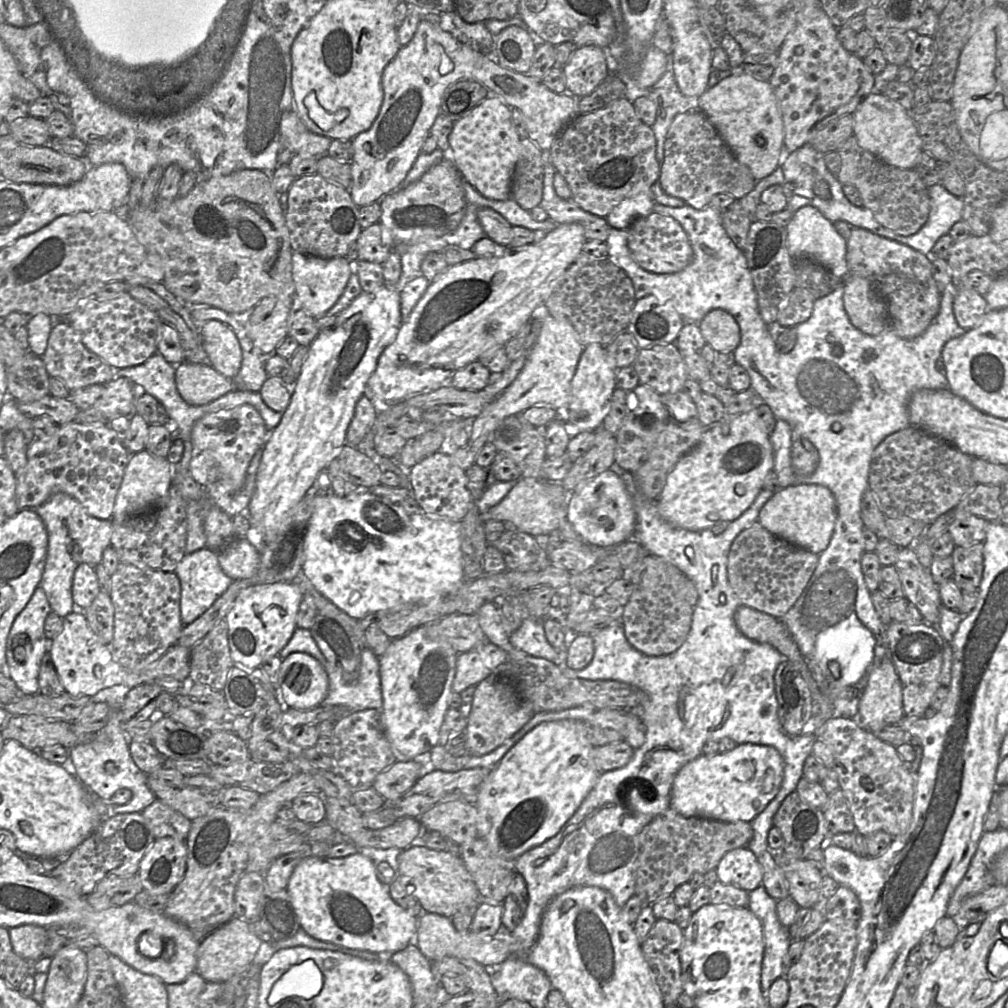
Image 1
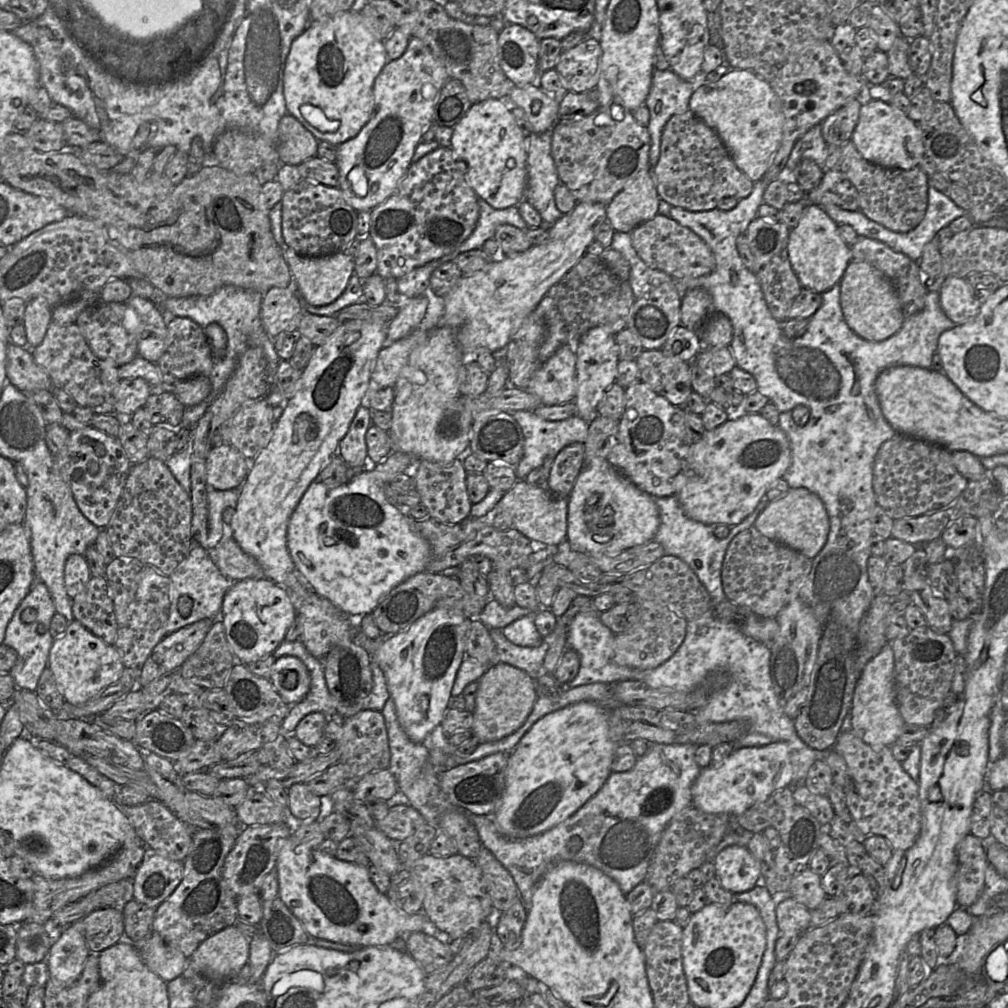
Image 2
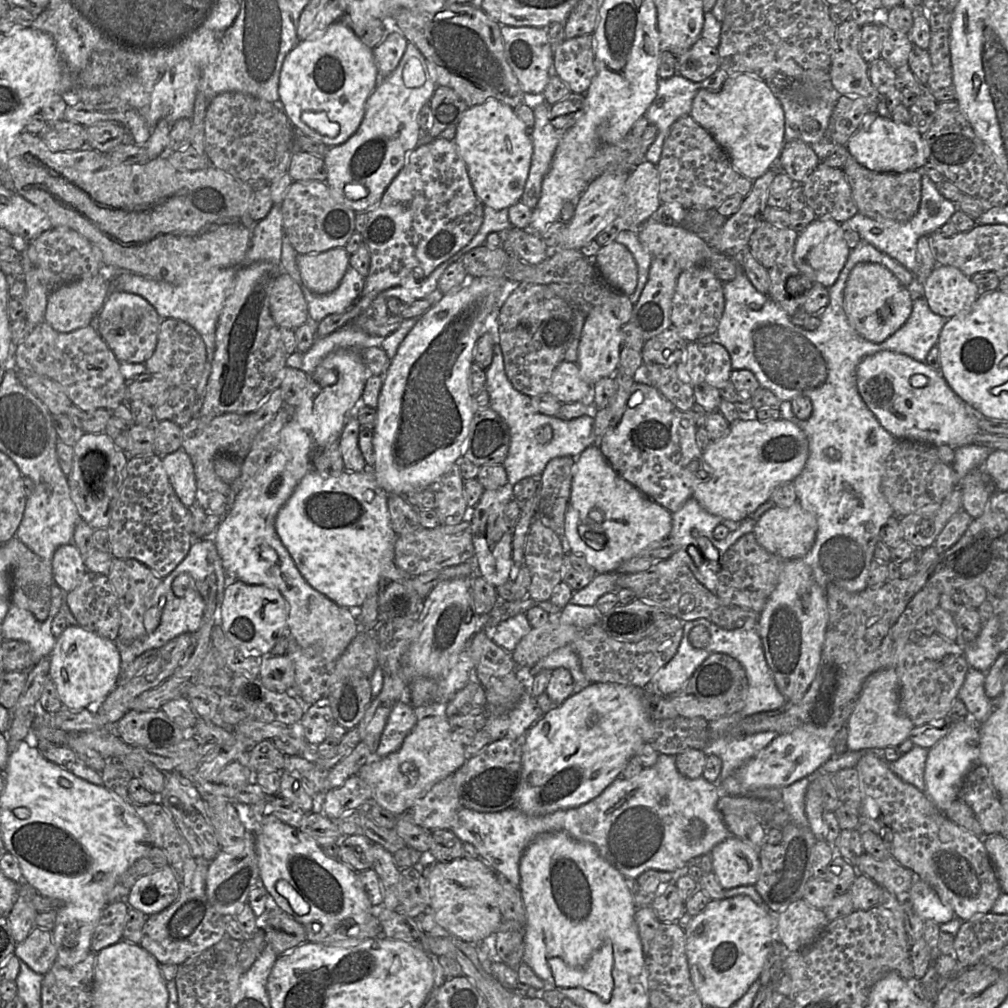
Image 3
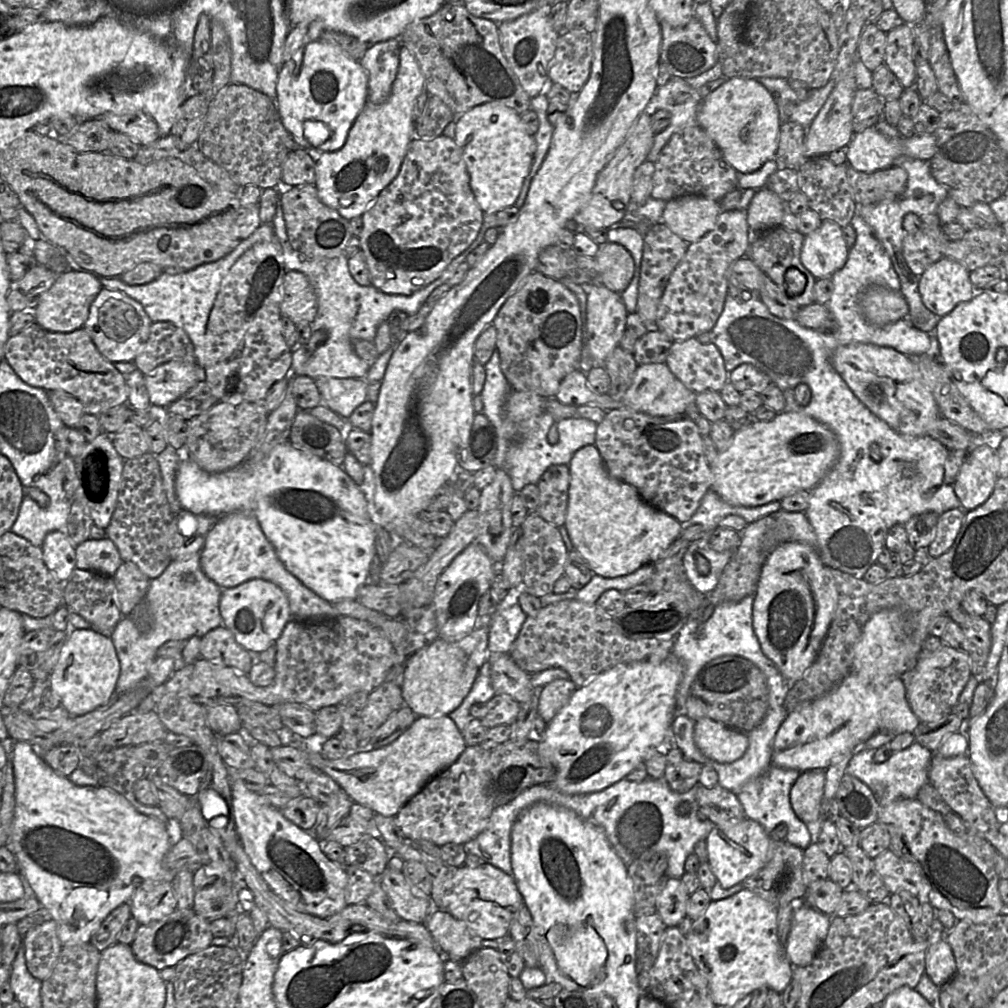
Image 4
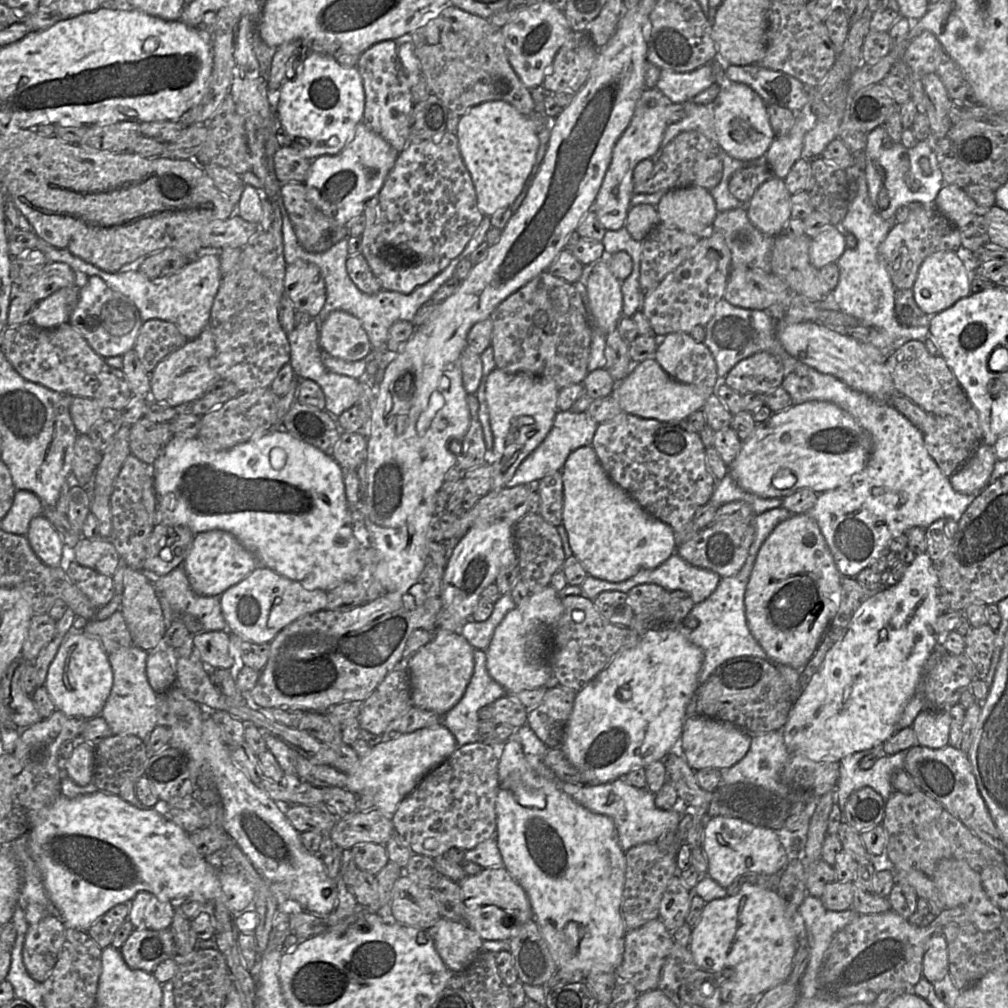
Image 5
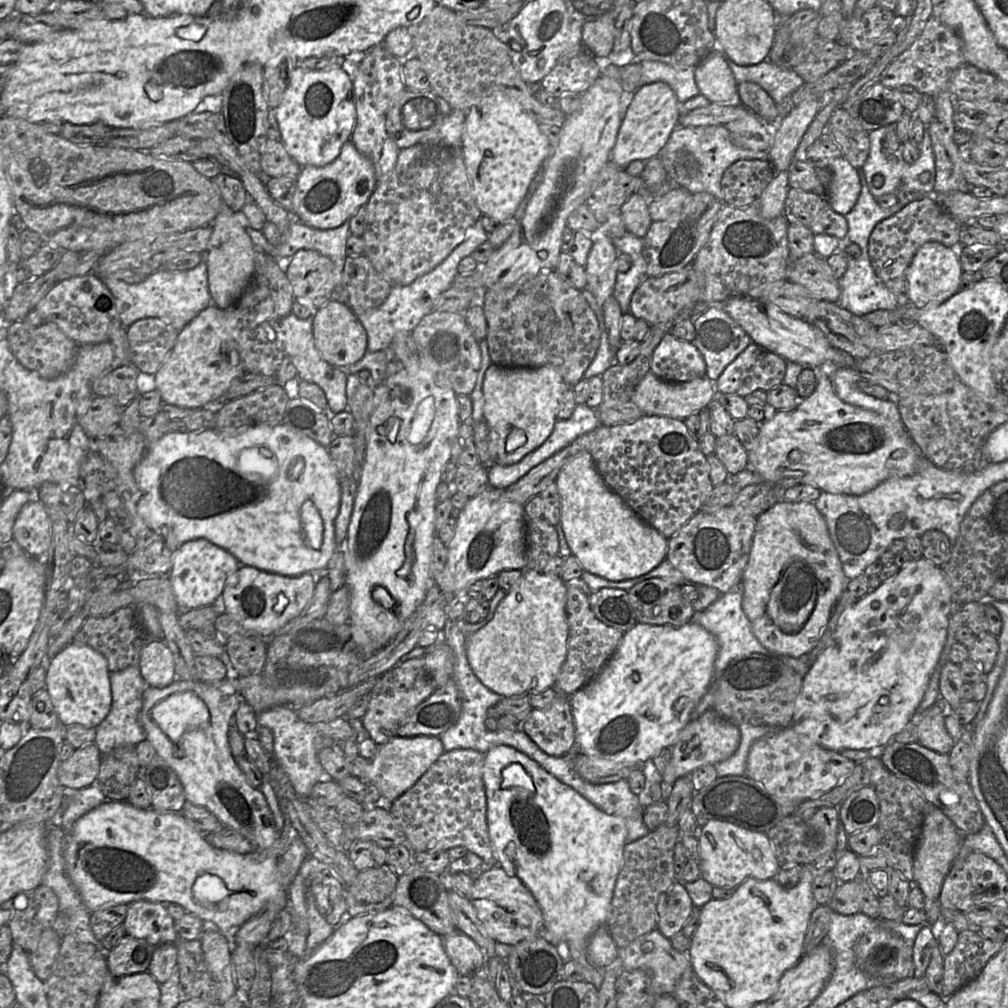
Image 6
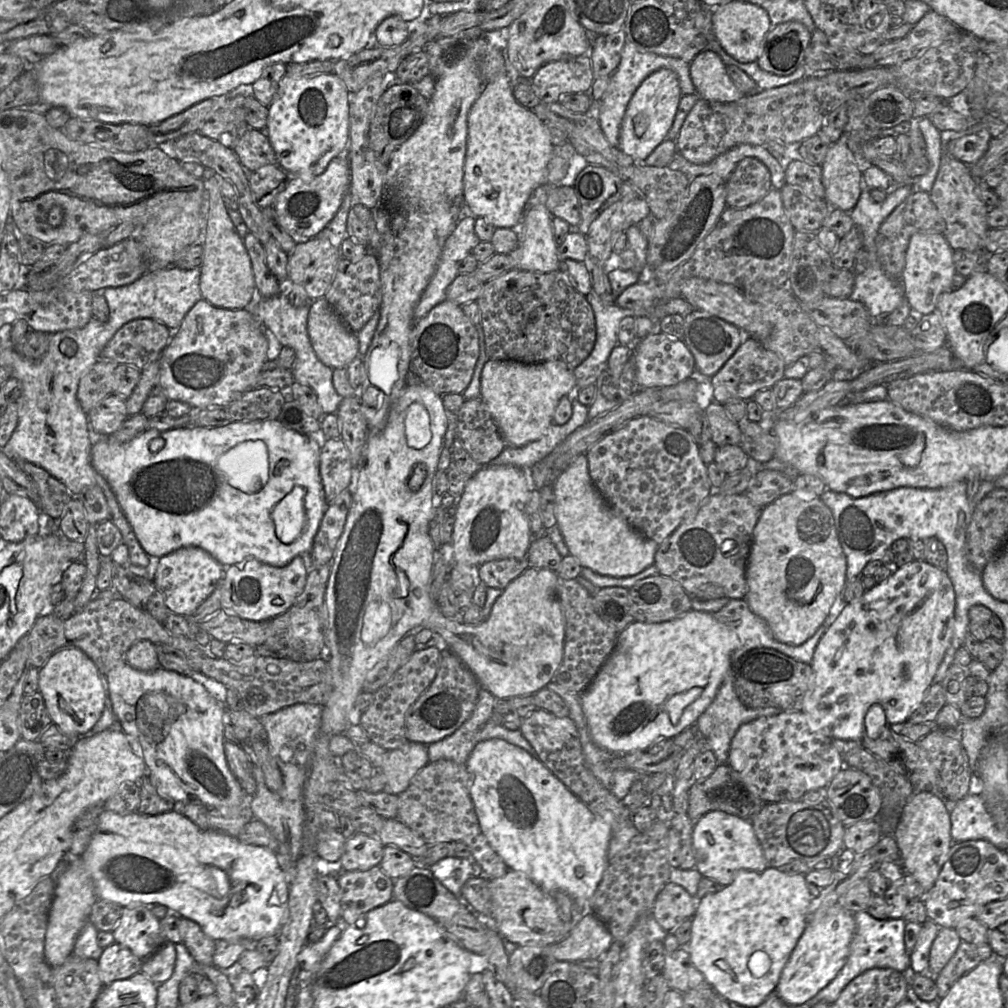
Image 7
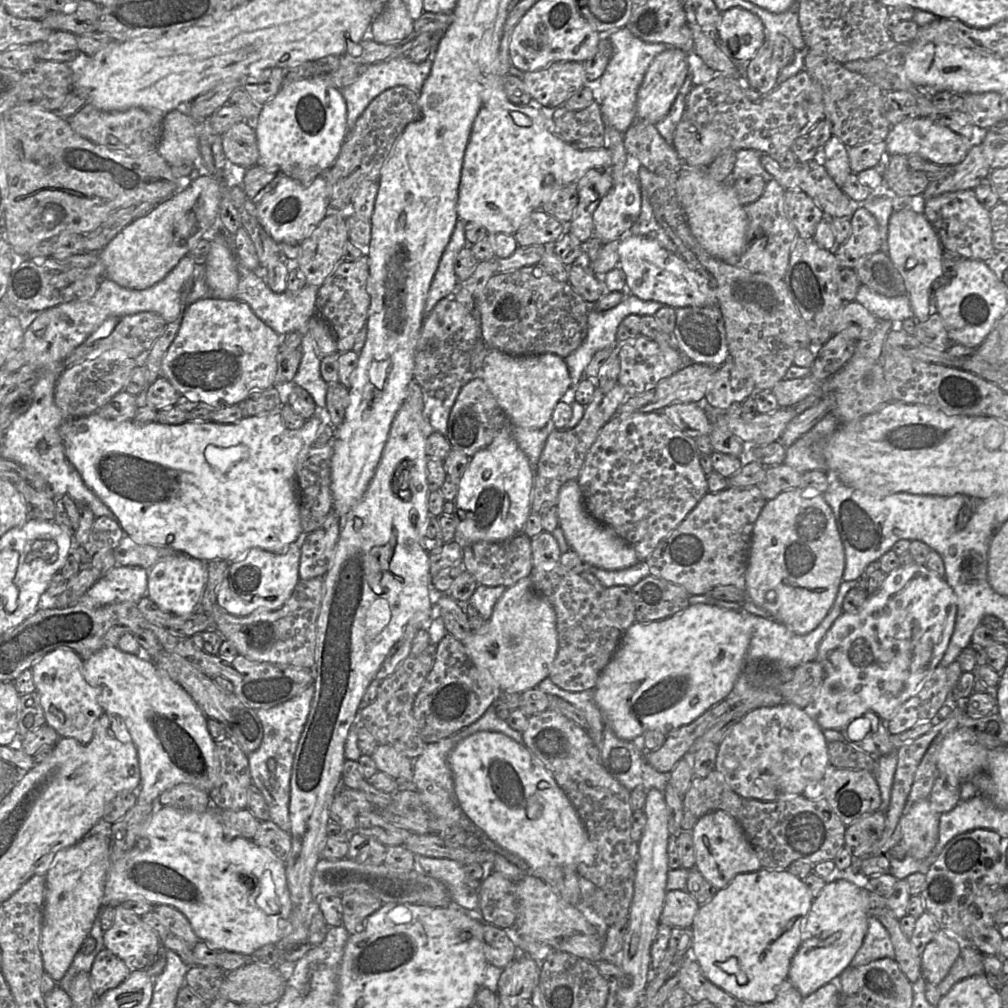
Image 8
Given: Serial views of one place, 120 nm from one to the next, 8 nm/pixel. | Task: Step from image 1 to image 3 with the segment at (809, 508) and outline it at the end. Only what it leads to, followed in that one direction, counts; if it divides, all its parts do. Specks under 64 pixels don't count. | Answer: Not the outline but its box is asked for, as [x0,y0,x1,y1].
[753,502,818,560]

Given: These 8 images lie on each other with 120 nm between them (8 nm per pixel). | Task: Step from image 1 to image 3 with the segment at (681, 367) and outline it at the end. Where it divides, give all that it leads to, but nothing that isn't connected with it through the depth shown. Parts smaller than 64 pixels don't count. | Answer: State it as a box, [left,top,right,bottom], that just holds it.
[633,364,695,412]

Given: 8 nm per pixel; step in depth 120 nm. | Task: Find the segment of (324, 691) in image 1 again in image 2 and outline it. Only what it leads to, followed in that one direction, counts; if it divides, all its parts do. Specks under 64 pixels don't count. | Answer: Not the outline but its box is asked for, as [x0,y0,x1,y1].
[269,656,311,705]

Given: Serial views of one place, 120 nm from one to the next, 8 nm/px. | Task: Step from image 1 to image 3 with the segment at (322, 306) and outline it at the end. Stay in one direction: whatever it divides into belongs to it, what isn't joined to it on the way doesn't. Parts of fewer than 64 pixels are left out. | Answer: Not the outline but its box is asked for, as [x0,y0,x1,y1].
[296,248,350,294]

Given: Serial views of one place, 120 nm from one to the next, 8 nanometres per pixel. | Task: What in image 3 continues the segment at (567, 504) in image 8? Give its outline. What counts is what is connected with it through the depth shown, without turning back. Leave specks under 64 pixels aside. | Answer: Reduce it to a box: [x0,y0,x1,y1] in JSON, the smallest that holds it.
[565,445,672,573]

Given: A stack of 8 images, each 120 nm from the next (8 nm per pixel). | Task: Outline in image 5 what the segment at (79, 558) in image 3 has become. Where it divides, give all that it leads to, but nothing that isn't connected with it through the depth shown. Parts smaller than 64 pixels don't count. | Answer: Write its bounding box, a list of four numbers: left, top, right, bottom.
[25,514,66,567]

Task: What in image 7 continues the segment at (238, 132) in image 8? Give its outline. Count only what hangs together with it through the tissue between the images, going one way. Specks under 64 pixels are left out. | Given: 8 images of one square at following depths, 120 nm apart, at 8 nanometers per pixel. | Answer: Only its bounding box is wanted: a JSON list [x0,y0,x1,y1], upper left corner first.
[233,128,278,171]

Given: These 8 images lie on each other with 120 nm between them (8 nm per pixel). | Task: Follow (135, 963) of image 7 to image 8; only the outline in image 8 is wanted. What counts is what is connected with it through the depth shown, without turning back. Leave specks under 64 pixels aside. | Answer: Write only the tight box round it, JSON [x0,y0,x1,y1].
[90,948,132,997]

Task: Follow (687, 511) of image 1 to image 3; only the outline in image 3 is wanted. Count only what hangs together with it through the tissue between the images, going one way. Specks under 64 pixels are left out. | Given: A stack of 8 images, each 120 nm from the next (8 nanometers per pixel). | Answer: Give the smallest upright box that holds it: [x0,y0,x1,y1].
[692,414,809,523]

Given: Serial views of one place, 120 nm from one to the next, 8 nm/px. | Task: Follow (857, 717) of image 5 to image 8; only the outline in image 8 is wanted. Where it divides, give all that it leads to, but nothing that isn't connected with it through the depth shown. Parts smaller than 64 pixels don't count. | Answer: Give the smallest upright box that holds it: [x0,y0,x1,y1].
[809,563,957,730]

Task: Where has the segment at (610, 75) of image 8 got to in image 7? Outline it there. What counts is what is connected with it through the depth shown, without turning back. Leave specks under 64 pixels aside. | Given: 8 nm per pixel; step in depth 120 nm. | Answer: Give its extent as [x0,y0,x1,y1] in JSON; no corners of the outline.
[598,40,696,147]

